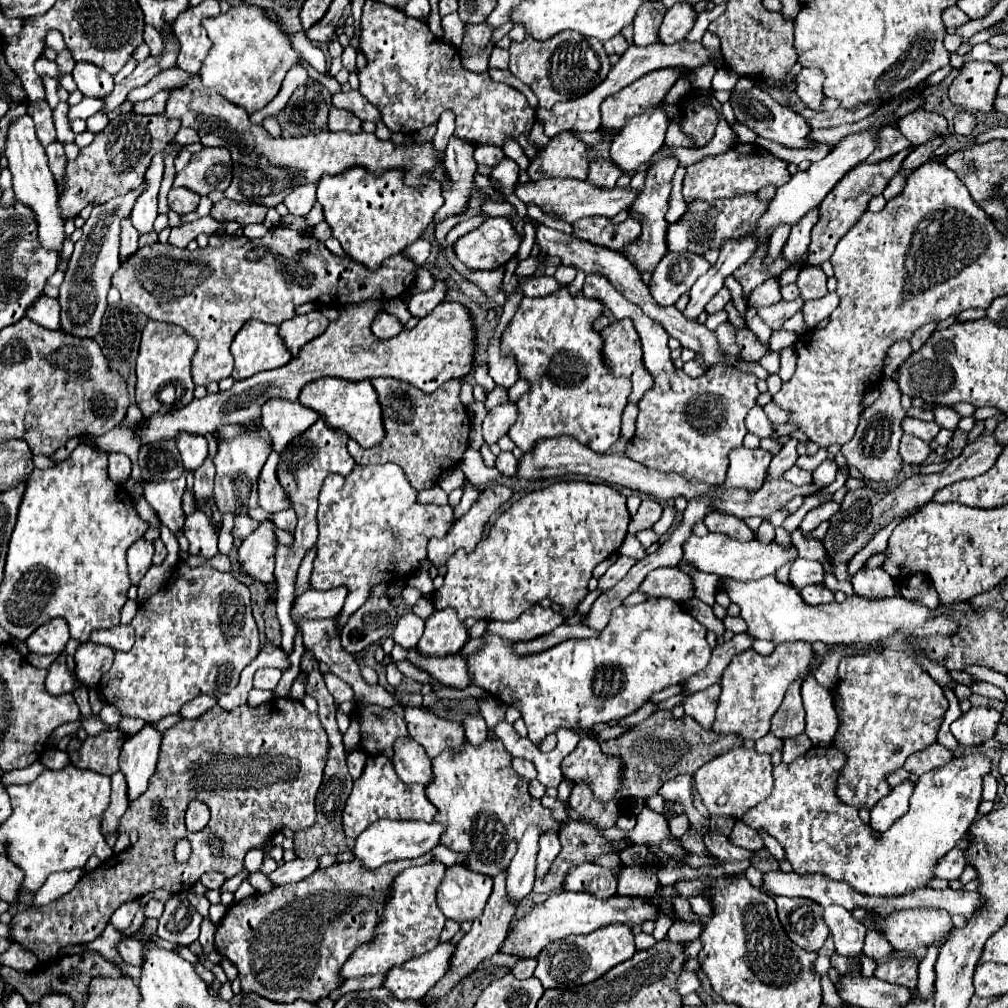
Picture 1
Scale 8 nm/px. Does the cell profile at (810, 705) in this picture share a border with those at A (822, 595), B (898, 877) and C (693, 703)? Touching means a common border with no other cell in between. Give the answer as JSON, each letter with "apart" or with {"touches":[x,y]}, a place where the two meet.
{"A":"apart","B":{"touches":[822,746]},"C":"apart"}

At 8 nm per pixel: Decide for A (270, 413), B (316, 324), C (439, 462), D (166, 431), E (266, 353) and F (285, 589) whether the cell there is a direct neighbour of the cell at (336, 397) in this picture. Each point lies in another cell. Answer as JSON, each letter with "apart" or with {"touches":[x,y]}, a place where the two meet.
{"A":{"touches":[309,408]},"B":"apart","C":{"touches":[381,417]},"D":{"touches":[331,377]},"E":"apart","F":{"touches":[335,428]}}

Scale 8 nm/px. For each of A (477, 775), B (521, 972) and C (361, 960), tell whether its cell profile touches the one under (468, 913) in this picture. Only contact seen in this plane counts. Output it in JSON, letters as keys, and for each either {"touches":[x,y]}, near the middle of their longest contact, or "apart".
{"A":{"touches":[476,871]},"B":"apart","C":{"touches":[436,893]}}

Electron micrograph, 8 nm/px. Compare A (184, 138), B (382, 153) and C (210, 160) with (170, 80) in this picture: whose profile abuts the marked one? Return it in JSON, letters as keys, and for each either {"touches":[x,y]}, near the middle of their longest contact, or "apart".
{"A":"apart","B":{"touches":[182,85]},"C":"apart"}

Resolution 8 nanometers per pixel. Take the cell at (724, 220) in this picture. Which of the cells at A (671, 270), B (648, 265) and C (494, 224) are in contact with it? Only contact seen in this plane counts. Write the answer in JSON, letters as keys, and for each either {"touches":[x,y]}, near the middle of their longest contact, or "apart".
{"A":{"touches":[687,251]},"B":{"touches":[665,238]},"C":"apart"}

